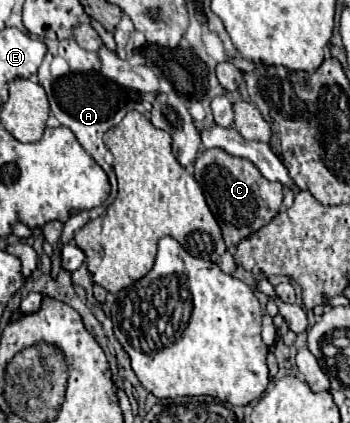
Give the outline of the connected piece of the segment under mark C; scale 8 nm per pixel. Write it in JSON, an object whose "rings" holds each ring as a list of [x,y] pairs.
{"rings":[[[220,148],[204,150],[196,158],[194,178],[206,196],[208,208],[212,210],[212,214],[216,216],[222,228],[224,242],[230,252],[236,252],[236,246],[242,238],[248,238],[250,234],[266,226],[280,212],[282,190],[284,190],[282,184],[266,180],[252,162],[244,158],[234,158]]]}

